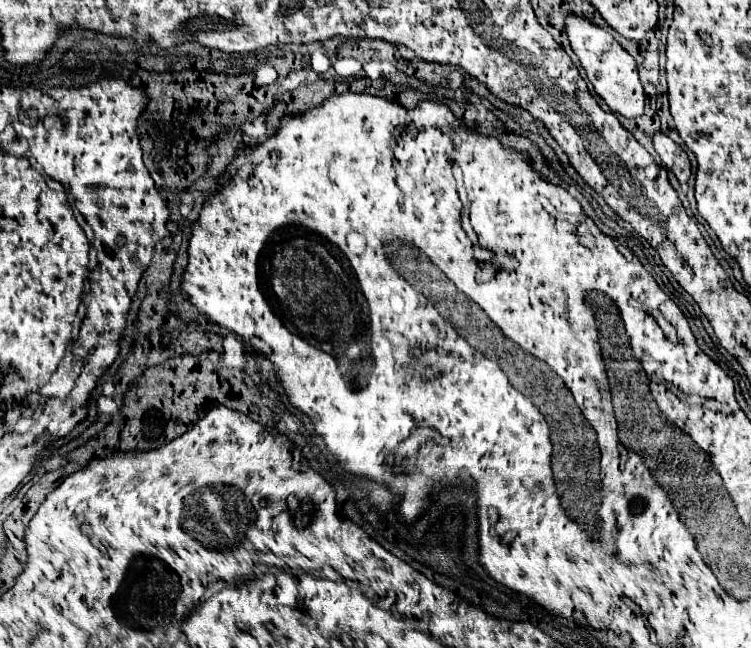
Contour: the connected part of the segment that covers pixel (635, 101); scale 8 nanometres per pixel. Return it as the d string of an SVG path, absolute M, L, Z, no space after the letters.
M570 16L566 18L566 32L570 36L570 44L574 54L580 58L582 68L586 70L588 80L592 82L596 94L608 104L608 108L616 114L622 114L626 118L636 118L644 114L644 90L638 80L638 70L634 58L600 26L594 26L592 22Z

